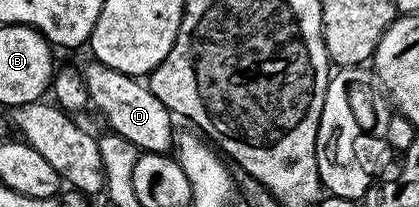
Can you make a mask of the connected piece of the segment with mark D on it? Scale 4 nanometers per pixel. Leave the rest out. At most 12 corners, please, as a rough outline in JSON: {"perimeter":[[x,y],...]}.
{"perimeter":[[92,61],[91,106],[141,152],[167,152],[174,116],[139,78]]}

